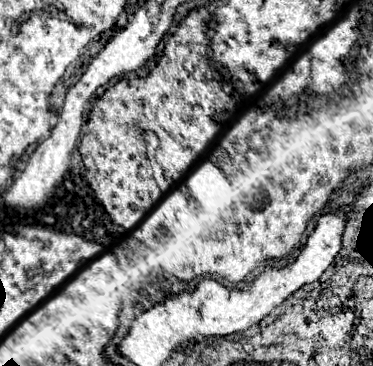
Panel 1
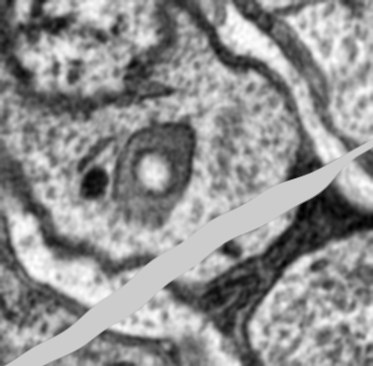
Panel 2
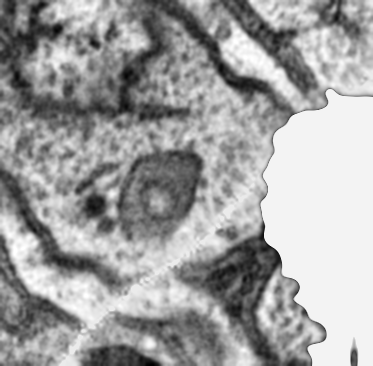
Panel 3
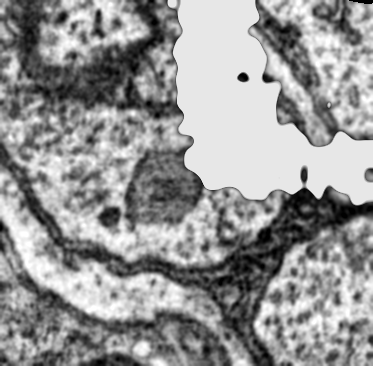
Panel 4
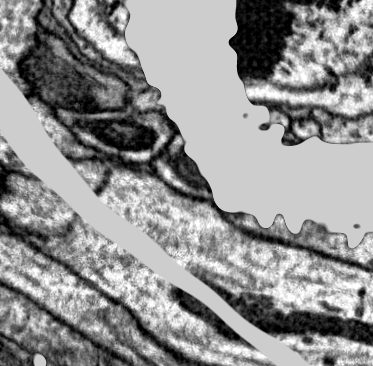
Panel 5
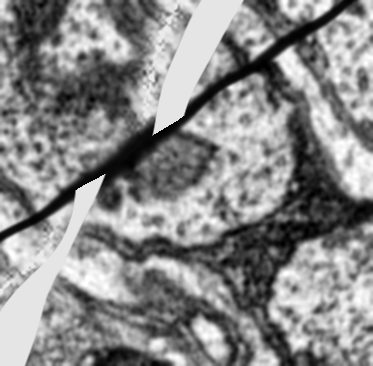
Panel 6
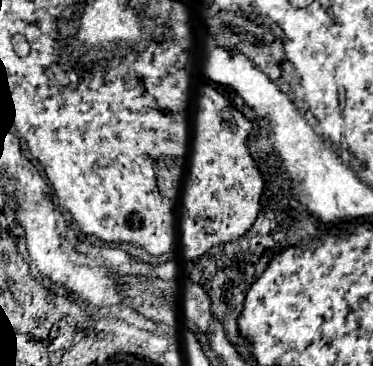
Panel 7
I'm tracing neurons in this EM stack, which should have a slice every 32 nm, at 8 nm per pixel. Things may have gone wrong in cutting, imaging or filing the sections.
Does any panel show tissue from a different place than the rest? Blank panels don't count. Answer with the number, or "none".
5

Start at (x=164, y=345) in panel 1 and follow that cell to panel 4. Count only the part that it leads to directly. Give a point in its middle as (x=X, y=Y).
(x=84, y=283)

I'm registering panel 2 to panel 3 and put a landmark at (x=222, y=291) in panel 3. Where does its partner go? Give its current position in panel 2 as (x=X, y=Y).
(x=217, y=307)

